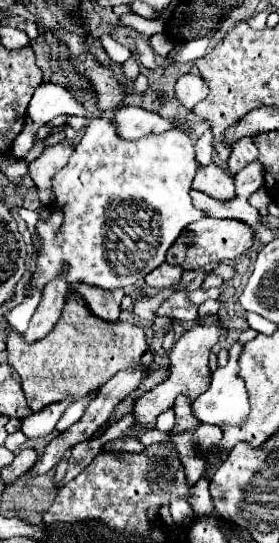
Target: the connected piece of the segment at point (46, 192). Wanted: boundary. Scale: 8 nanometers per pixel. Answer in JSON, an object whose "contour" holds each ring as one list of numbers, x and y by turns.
{"contour":[[53,144,45,148,37,160,29,164,29,176,33,178,39,190,39,200,43,202,43,206,49,206,53,202,51,178,67,164,73,150,75,150,73,144]]}

